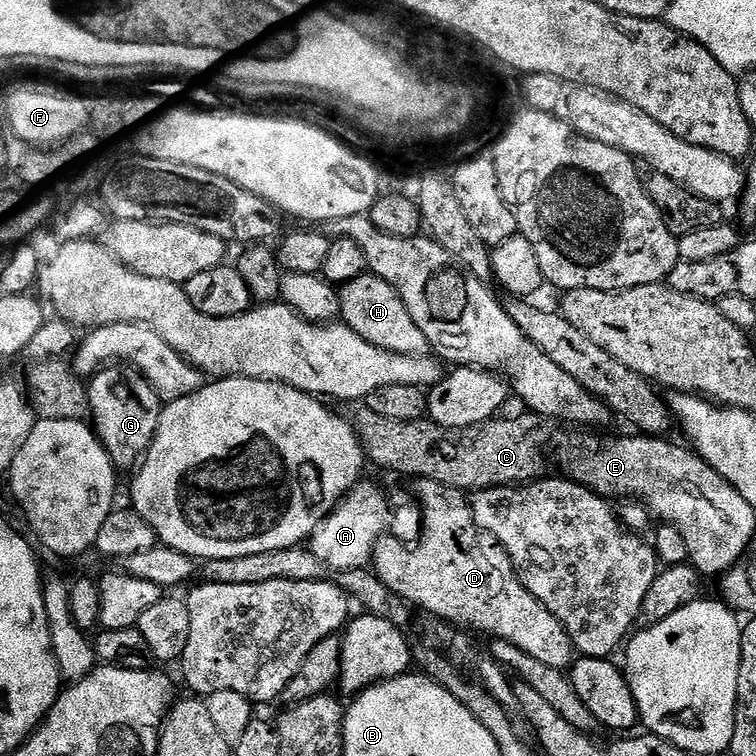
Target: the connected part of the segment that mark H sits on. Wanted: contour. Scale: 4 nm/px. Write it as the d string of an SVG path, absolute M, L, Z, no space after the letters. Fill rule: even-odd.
M365 274L354 278L354 282L339 285L340 315L339 319L347 328L354 330L370 346L378 346L394 354L422 356L429 351L430 345L426 334L414 326L414 318L410 318L410 310L406 310L406 302L398 294L398 290L390 282L382 278Z

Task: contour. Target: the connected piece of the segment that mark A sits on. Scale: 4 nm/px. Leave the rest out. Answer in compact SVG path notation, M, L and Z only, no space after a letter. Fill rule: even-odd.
M361 482L320 523L320 529L310 537L310 551L316 555L319 564L333 573L365 567L371 561L377 539L389 529L391 535L405 542L420 539L422 512L415 503L412 504L400 504L392 512L391 502L374 485Z

